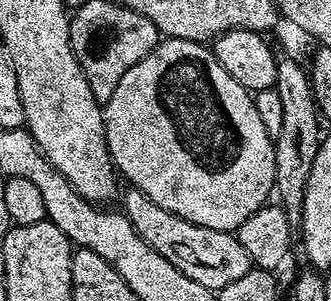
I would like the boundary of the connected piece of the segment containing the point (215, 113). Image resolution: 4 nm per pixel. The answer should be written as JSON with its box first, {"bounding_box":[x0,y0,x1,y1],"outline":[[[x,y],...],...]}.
{"bounding_box":[103,39,275,233],"outline":[[[165,39],[155,46],[123,79],[119,79],[119,87],[115,87],[115,95],[104,102],[103,116],[105,119],[105,142],[109,145],[109,154],[113,156],[113,164],[116,172],[122,178],[129,180],[132,188],[138,189],[151,203],[163,207],[163,211],[179,215],[191,223],[199,223],[199,227],[211,227],[224,233],[236,231],[248,217],[255,215],[261,206],[270,200],[274,192],[273,180],[275,179],[275,141],[271,136],[271,129],[265,126],[261,113],[257,110],[254,94],[250,93],[244,85],[241,85],[227,71],[223,71],[221,63],[215,59],[212,48],[195,41]]]}

